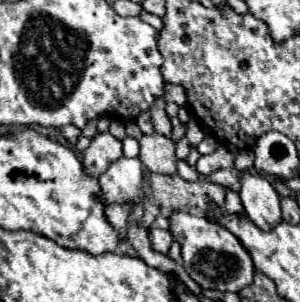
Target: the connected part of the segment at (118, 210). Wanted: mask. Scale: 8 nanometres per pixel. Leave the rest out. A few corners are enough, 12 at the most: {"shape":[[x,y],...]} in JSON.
{"shape":[[130,205],[104,207],[108,223],[126,245],[126,217]]}

